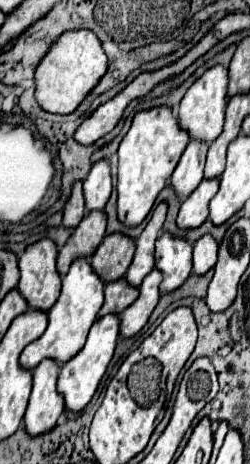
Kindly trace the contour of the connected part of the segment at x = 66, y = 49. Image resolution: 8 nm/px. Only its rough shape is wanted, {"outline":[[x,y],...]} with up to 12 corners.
{"outline":[[92,30],[64,32],[42,56],[38,104],[70,114],[108,68]]}

